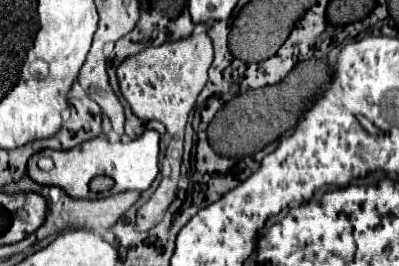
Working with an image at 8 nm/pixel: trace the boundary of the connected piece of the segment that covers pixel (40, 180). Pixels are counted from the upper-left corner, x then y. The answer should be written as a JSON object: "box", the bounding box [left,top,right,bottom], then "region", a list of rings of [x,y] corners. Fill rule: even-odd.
{"box":[27,130,159,198],"region":[[[147,130],[137,140],[123,138],[121,142],[115,142],[115,144],[111,144],[107,138],[99,136],[99,138],[87,140],[71,150],[41,150],[29,158],[27,174],[37,184],[59,186],[71,198],[89,198],[89,182],[95,176],[111,176],[115,180],[115,190],[113,190],[115,194],[127,192],[127,190],[145,192],[159,174],[159,134],[155,130]],[[39,156],[53,158],[55,168],[51,172],[39,170],[39,166],[37,166]]]}

